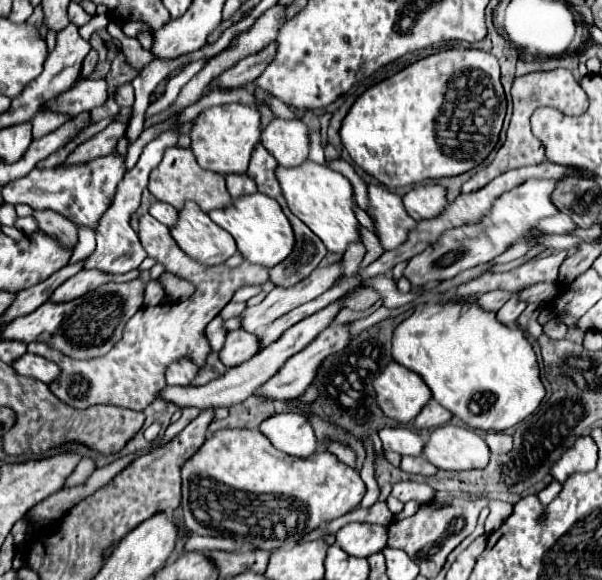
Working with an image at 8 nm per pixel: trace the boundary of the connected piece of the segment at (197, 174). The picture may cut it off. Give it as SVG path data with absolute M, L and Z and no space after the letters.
M169 147L163 153L161 163L149 175L147 189L159 201L173 205L177 211L183 209L185 201L195 201L205 213L231 205L231 195L225 189L225 177L219 175L219 173L211 173L207 169L201 169L197 165L193 153L189 149L181 149L181 147Z

